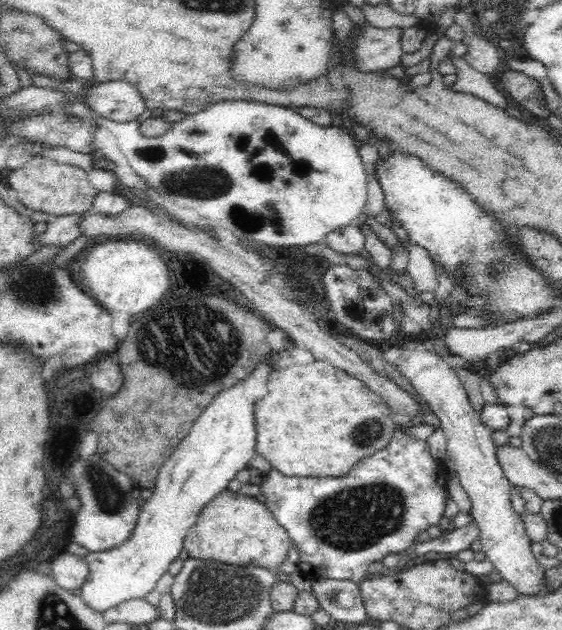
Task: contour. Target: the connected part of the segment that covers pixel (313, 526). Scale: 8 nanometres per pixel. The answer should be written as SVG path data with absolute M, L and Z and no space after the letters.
M401 420L397 427L385 448L363 458L363 462L343 478L288 477L273 468L266 473L267 480L261 484L264 503L277 523L287 530L299 554L297 566L301 573L359 584L367 576L369 564L381 562L388 553L408 550L420 533L436 526L444 516L449 471L442 461L433 458L427 442L413 439L399 429Z

